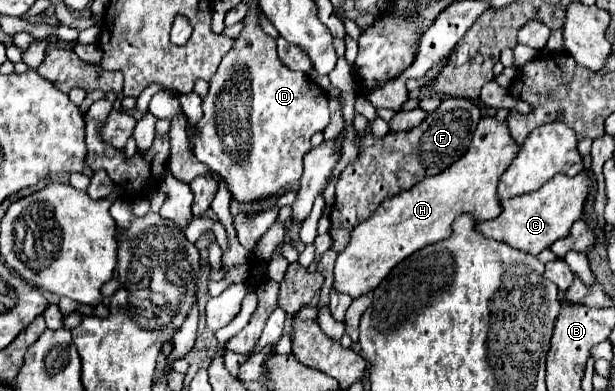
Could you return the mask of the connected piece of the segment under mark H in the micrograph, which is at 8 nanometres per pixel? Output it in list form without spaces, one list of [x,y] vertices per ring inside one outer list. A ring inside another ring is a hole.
[[[484,116],[478,122],[468,152],[448,166],[442,174],[424,178],[410,190],[388,198],[378,210],[364,222],[360,222],[352,234],[344,252],[338,254],[334,266],[334,290],[352,298],[364,296],[374,290],[386,274],[404,258],[416,250],[436,244],[452,234],[452,222],[458,214],[470,212],[476,220],[490,220],[502,212],[498,198],[498,178],[518,156],[520,146],[508,132],[508,122],[500,122],[494,116]]]

